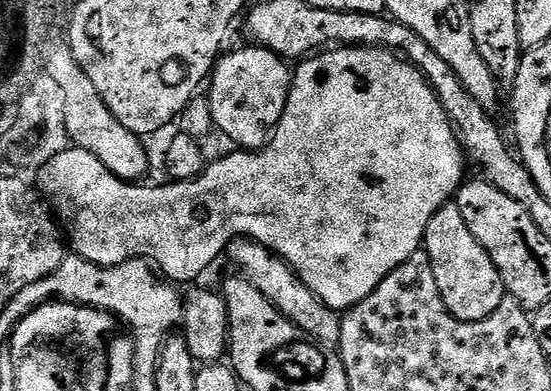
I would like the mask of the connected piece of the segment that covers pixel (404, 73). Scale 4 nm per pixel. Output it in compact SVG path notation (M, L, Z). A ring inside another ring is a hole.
M339 46L337 48L327 48L313 56L307 56L297 63L296 69L292 74L292 81L290 84L290 95L288 96L288 104L284 108L284 116L280 120L280 124L274 129L274 135L270 138L270 143L262 150L244 150L241 148L235 149L235 154L226 154L223 158L218 158L209 163L206 169L203 170L199 178L192 182L176 182L173 180L167 181L167 186L142 186L146 184L135 184L126 182L122 178L117 178L112 172L108 172L108 168L104 168L104 164L100 164L100 160L96 160L96 156L92 156L92 152L84 152L77 148L71 148L66 152L61 152L58 156L53 156L52 160L48 160L43 165L39 172L37 189L40 191L41 197L48 203L49 209L52 211L59 227L68 235L68 246L77 257L88 260L93 266L119 266L133 258L143 259L153 264L171 283L179 284L178 282L194 282L218 257L227 253L230 243L237 238L251 238L254 242L259 242L264 248L268 248L278 258L282 258L292 269L298 274L298 279L308 287L309 290L319 298L322 303L326 305L329 310L335 312L345 312L352 309L356 304L360 304L360 300L364 300L380 285L389 274L396 268L400 268L400 264L408 261L413 254L419 253L423 249L426 240L426 229L432 220L432 216L436 216L436 212L440 212L442 206L447 205L457 195L458 189L462 187L464 179L467 177L466 166L468 167L468 159L466 151L462 149L462 144L458 140L458 131L455 130L453 122L450 121L449 116L444 112L444 108L440 104L440 100L436 96L436 92L430 86L430 82L417 70L411 62L407 62L401 54L387 50L380 46Z

